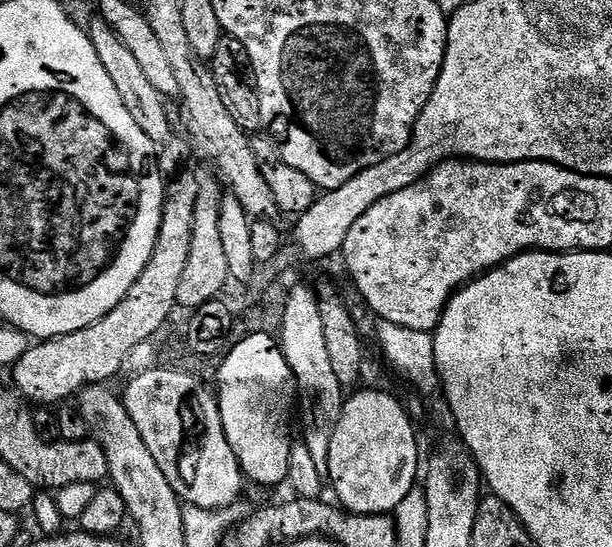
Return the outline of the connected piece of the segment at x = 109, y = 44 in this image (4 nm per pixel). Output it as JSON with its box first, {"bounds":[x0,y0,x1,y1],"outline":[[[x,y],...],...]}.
{"bounds":[88,17,186,173],"outline":[[[94,17],[90,27],[88,26],[88,34],[96,49],[96,57],[100,57],[104,69],[108,69],[108,77],[112,77],[112,85],[116,85],[116,93],[120,93],[120,101],[124,101],[128,113],[132,113],[132,117],[136,120],[136,125],[140,125],[140,129],[144,129],[144,133],[154,143],[154,154],[158,157],[158,167],[164,173],[174,170],[177,172],[186,147],[182,144],[181,137],[174,132],[173,125],[170,124],[170,115],[166,112],[167,100],[148,82],[148,77],[140,70],[136,57],[124,46],[124,41],[120,41],[120,37],[112,33],[108,21],[104,21],[101,17]]]}

